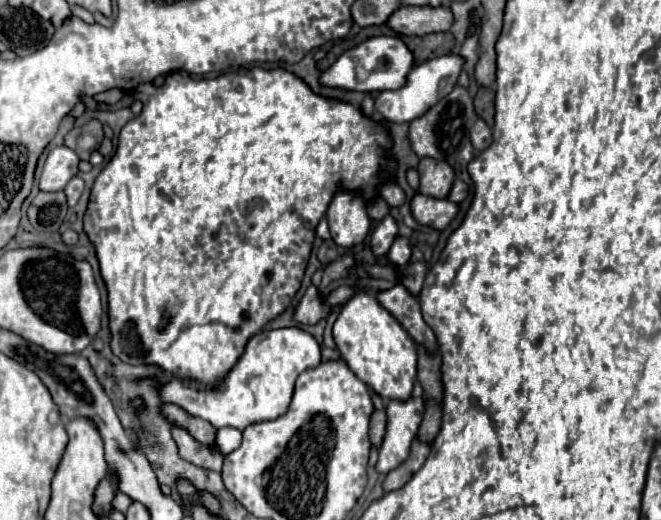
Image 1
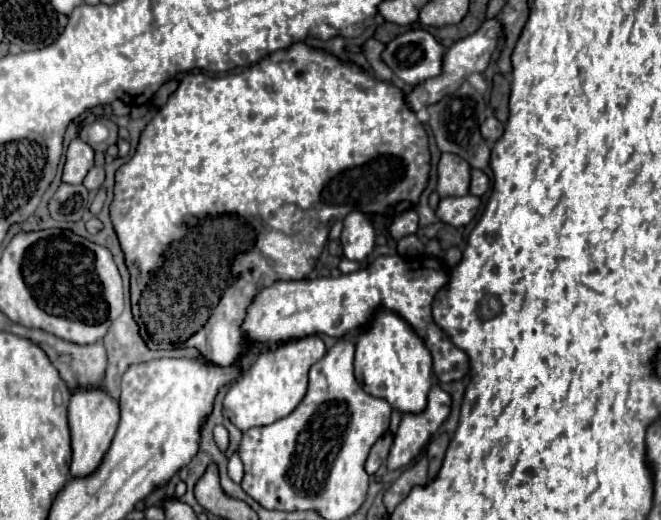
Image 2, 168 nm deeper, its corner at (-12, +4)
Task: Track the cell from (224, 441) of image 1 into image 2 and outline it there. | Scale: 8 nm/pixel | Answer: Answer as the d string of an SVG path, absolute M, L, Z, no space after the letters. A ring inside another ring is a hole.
M234 451L234 455L230 457L230 463L228 463L228 475L232 477L232 481L240 483L242 481L242 475L244 475L244 469L242 469L242 461L240 461L240 455Z

